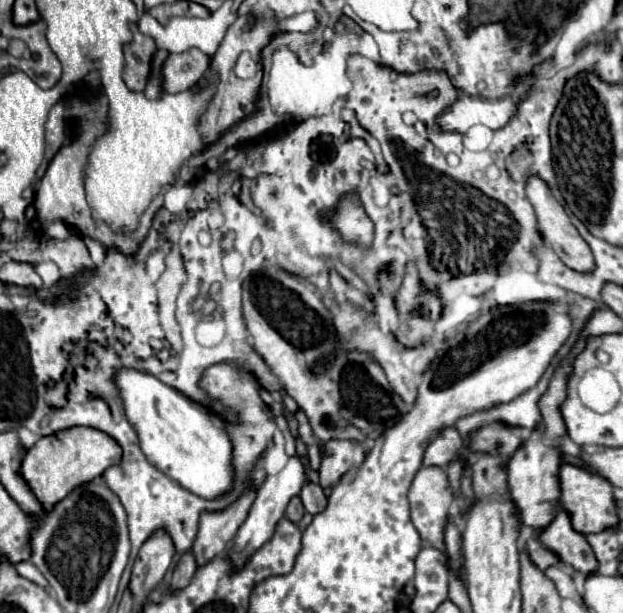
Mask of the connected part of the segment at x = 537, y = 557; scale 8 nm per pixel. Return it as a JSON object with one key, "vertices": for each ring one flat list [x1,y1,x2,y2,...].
{"vertices":[[528,539,526,541,526,551,528,551,528,557,532,559,532,563,536,563,536,567,540,567,542,571,550,565,556,565,558,563,558,557,552,553,552,551,546,551,542,549,540,541,538,539]]}

